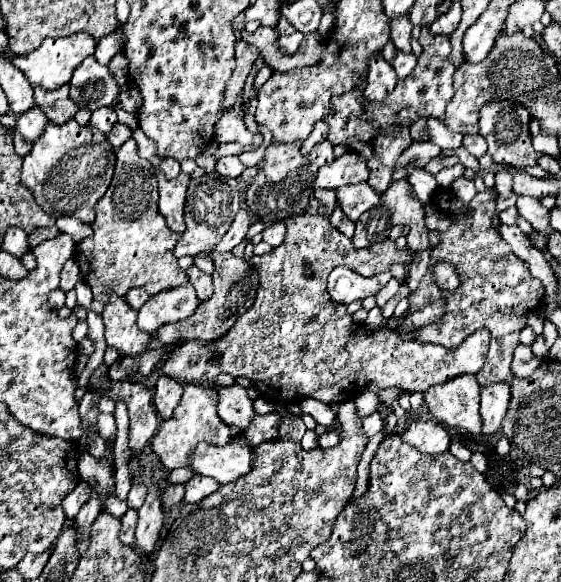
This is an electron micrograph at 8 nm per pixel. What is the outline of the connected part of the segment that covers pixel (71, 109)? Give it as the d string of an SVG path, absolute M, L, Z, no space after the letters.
M69 85L59 87L57 91L35 87L35 101L45 117L55 125L63 125L65 119L71 119L77 113L77 105L69 99Z

